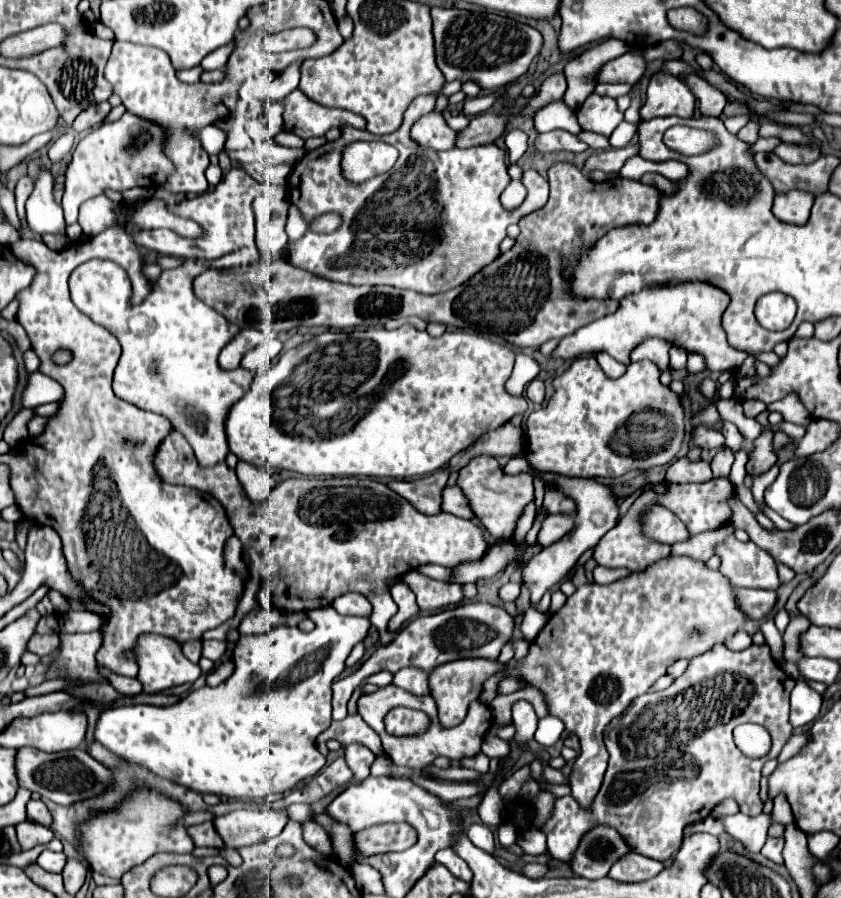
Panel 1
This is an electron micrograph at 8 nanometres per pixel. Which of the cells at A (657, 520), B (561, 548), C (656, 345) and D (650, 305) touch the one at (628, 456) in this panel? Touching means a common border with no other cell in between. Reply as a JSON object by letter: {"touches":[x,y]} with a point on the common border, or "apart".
{"A":"apart","B":{"touches":[562,473]},"C":{"touches":[647,359]},"D":{"touches":[581,355]}}

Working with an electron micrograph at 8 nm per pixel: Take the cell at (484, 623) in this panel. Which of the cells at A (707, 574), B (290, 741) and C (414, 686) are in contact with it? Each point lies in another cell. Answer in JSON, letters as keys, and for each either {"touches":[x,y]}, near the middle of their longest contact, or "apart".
{"A":{"touches":[463,658]},"B":{"touches":[331,698]},"C":{"touches":[412,667]}}

